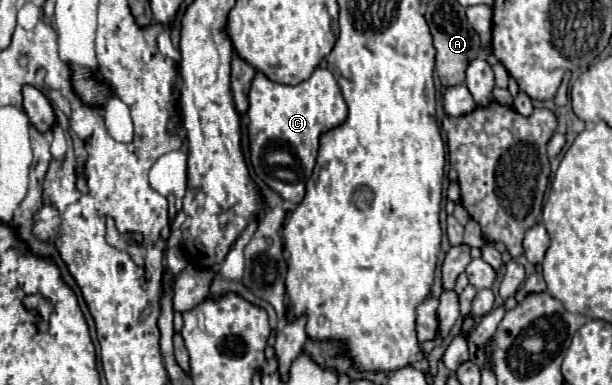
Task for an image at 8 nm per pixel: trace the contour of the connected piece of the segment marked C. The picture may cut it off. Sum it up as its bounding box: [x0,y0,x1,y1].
[248,67,348,203]

